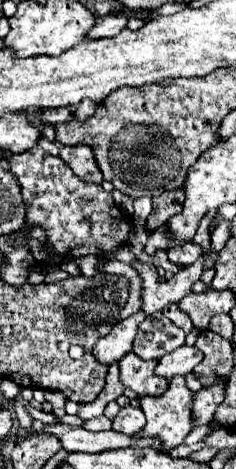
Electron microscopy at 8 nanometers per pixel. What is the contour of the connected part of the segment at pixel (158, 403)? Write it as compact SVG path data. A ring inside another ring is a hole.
M175 376L169 380L169 388L165 394L161 394L161 398L141 398L141 410L147 416L147 424L143 428L143 432L139 432L137 436L159 436L163 440L163 444L167 446L167 450L183 444L185 436L193 430L193 394L183 376Z

